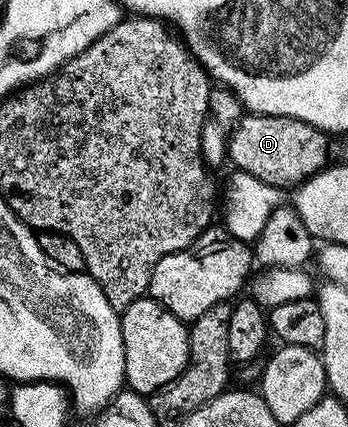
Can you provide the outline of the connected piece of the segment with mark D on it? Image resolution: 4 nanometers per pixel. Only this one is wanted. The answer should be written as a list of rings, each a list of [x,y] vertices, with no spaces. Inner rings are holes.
[[[260,113],[245,115],[228,137],[228,161],[239,172],[254,175],[267,185],[299,186],[329,164],[329,134],[293,117],[264,117]]]

